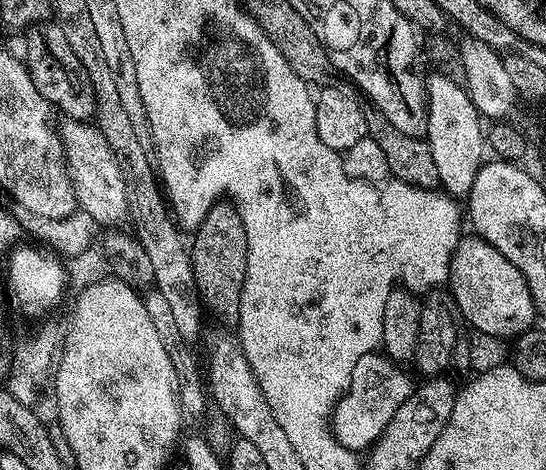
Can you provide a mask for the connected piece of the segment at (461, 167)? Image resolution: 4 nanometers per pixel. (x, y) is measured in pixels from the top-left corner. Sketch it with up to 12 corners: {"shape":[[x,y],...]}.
{"shape":[[425,80],[428,142],[439,186],[467,198],[486,135],[467,90]]}

